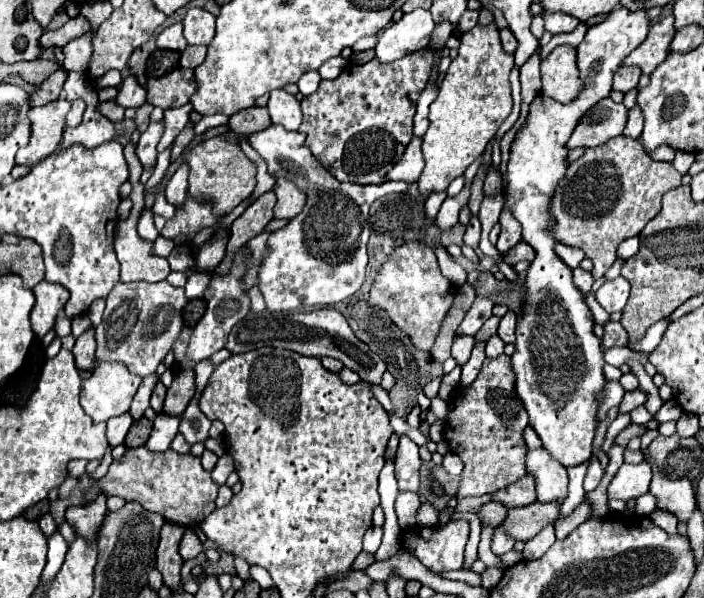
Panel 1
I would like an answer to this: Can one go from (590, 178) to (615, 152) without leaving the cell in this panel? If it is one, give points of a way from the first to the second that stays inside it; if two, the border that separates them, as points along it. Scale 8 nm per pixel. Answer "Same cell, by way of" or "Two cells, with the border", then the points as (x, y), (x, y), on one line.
Same cell, by way of (601, 165)

